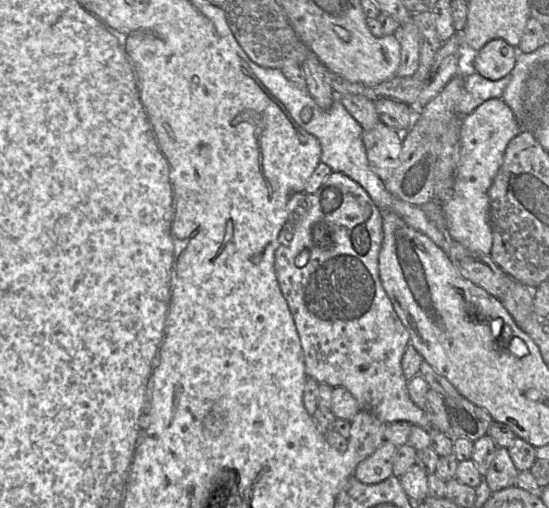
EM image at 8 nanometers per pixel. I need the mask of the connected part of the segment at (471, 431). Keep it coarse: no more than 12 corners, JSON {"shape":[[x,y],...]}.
{"shape":[[462,395],[444,398],[453,438],[487,434],[491,415]]}

